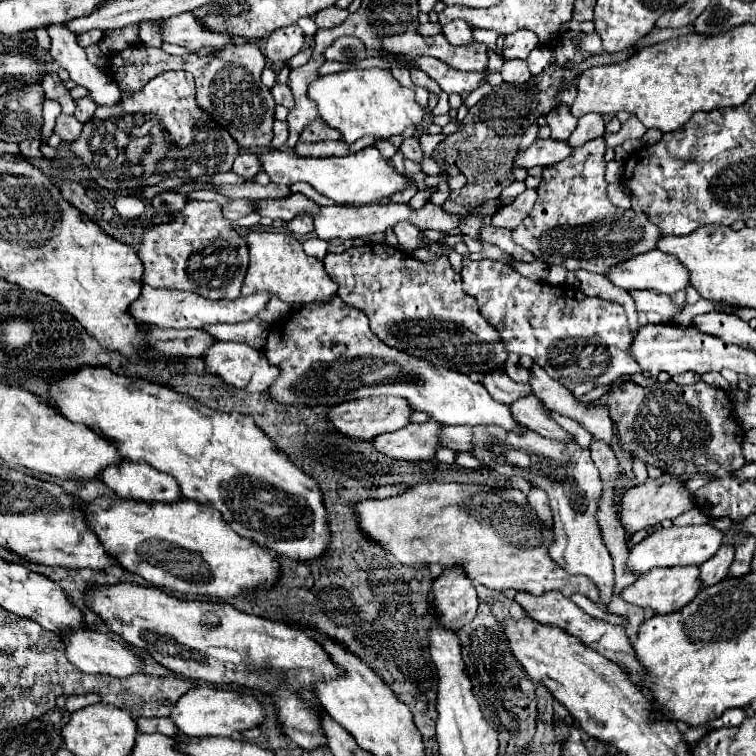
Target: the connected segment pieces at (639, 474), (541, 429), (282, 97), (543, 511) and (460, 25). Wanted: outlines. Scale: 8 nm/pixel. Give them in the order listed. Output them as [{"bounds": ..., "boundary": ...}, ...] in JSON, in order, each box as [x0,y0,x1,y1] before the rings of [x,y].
[{"bounds":[632,456,648,483],"boundary":[[[637,456],[632,457],[632,471],[639,483],[644,483],[648,479],[646,466]]]},{"bounds":[509,393,575,443],"boundary":[[[533,393],[527,395],[527,397],[521,397],[517,401],[513,401],[509,405],[513,417],[527,425],[527,429],[547,437],[547,439],[553,439],[553,441],[561,441],[561,443],[571,443],[575,441],[575,437],[565,431],[551,415],[549,415],[549,409],[543,405],[543,401],[539,397],[535,397]]]},{"bounds":[271,83,295,109],"boundary":[[[277,83],[277,85],[271,89],[271,93],[273,93],[273,97],[275,97],[275,101],[277,101],[279,105],[283,105],[283,107],[287,107],[287,109],[293,109],[293,107],[295,107],[295,101],[293,101],[293,97],[291,97],[291,89],[289,89],[287,85]]]},{"bounds":[527,487,553,525],"boundary":[[[531,487],[531,491],[527,493],[527,501],[531,503],[531,507],[537,511],[537,515],[541,517],[543,523],[547,525],[553,525],[553,515],[551,515],[551,509],[549,509],[549,501],[547,501],[547,493],[539,487]]]},{"bounds":[443,19,475,45],"boundary":[[[455,19],[447,25],[443,25],[443,35],[447,37],[447,41],[451,45],[473,45],[475,43],[473,29],[461,19]]]}]

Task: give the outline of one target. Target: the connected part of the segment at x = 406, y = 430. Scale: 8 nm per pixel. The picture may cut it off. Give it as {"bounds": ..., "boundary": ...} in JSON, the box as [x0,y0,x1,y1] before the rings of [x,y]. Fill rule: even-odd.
{"bounds":[373,419,443,461],"boundary":[[[429,419],[421,425],[405,425],[393,433],[381,433],[373,445],[377,451],[393,459],[405,461],[429,461],[435,457],[441,447],[441,429],[443,425],[435,419]]]}

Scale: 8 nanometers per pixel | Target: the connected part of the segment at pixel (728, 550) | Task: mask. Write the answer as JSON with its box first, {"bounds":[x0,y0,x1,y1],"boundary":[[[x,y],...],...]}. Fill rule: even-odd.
{"bounds":[699,543,735,587],"boundary":[[[723,543],[719,547],[719,551],[715,553],[715,557],[711,557],[711,561],[705,561],[699,569],[701,569],[701,579],[705,581],[705,587],[709,585],[715,585],[719,581],[723,581],[727,575],[729,575],[729,567],[733,563],[733,555],[735,555],[735,549],[733,545],[727,545]]]}

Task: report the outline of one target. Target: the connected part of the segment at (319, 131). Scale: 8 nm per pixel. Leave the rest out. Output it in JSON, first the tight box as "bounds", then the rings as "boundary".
{"bounds":[301,119,341,143],"boundary":[[[315,119],[301,133],[301,141],[307,141],[307,143],[325,141],[325,139],[341,139],[341,133],[337,129],[333,129],[333,127],[329,127],[323,119]]]}

